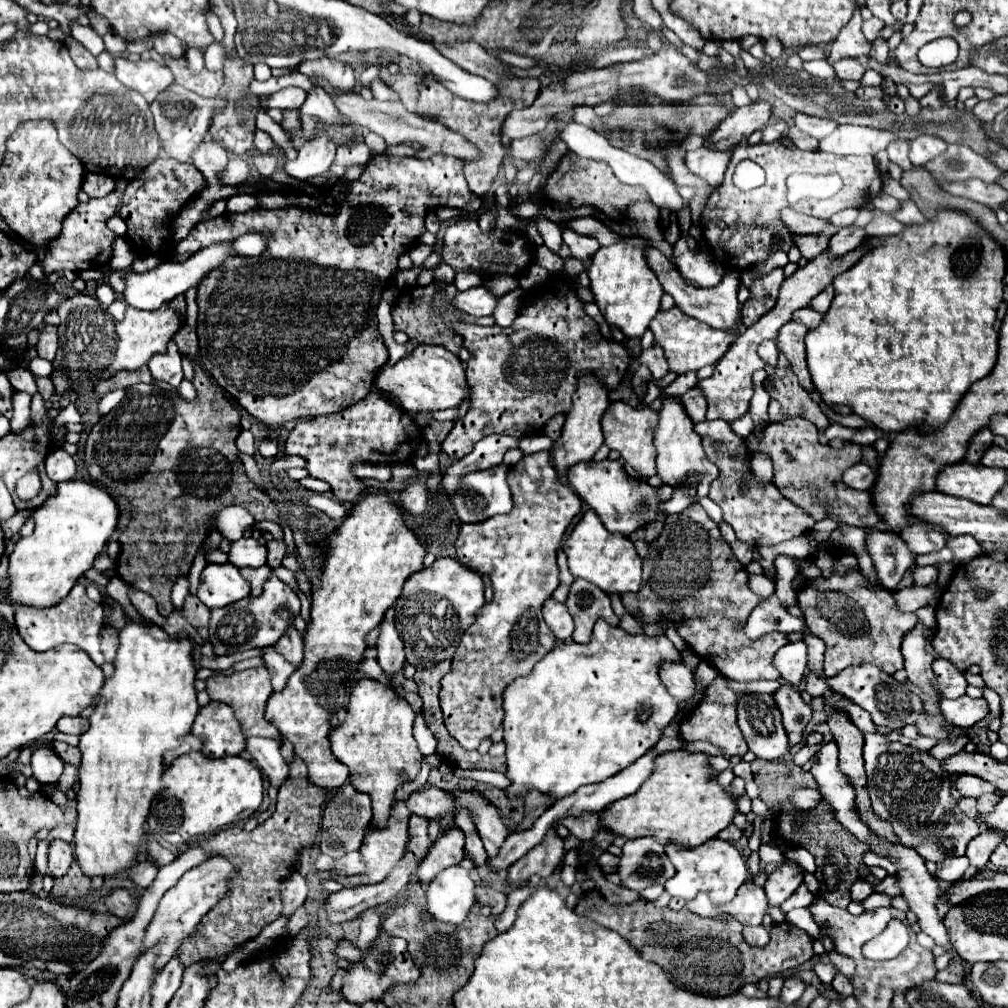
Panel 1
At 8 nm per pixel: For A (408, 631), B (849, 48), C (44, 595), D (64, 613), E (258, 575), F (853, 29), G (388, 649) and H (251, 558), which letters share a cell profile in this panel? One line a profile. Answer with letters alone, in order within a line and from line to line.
A
B F
C
D
E
G
H

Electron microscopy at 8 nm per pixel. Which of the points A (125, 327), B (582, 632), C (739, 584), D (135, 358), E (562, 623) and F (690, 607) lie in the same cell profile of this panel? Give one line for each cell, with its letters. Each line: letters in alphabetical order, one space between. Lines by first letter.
A D
B
C F
E

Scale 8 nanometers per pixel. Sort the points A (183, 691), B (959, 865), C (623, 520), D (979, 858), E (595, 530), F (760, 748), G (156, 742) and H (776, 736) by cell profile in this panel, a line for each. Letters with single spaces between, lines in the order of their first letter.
A G
B
C
D
E
F H

